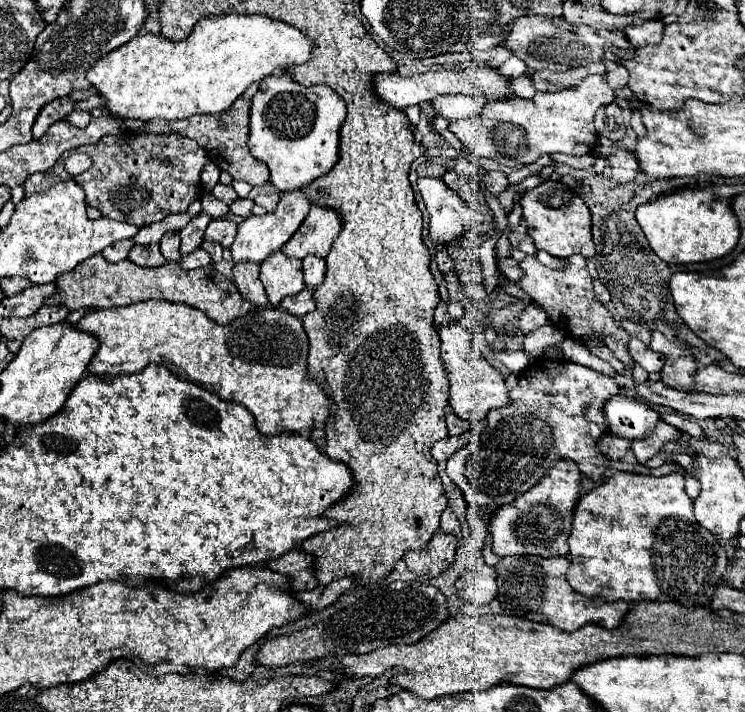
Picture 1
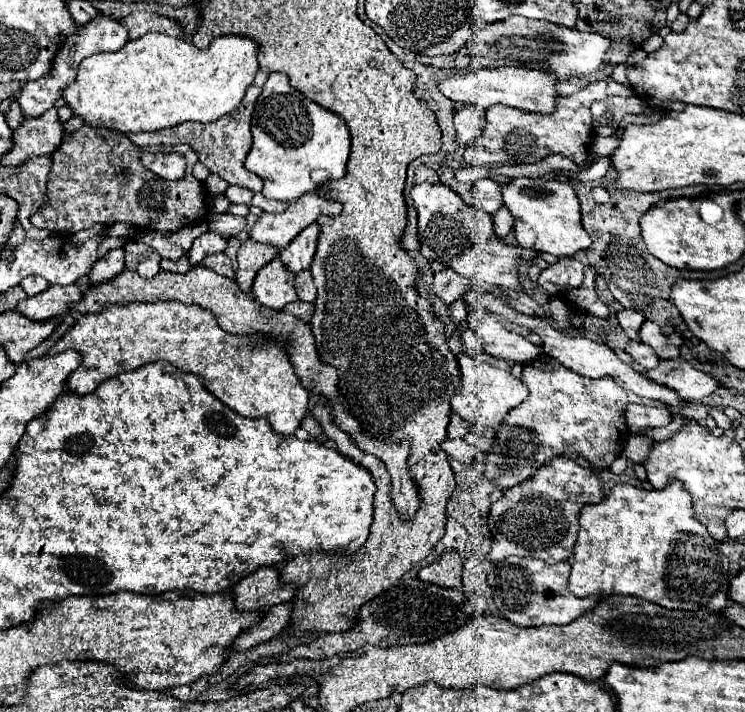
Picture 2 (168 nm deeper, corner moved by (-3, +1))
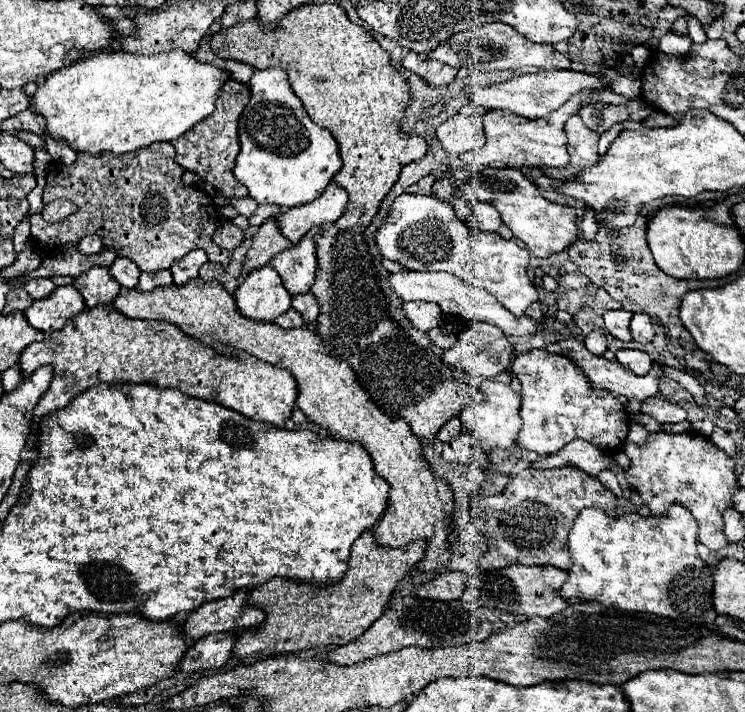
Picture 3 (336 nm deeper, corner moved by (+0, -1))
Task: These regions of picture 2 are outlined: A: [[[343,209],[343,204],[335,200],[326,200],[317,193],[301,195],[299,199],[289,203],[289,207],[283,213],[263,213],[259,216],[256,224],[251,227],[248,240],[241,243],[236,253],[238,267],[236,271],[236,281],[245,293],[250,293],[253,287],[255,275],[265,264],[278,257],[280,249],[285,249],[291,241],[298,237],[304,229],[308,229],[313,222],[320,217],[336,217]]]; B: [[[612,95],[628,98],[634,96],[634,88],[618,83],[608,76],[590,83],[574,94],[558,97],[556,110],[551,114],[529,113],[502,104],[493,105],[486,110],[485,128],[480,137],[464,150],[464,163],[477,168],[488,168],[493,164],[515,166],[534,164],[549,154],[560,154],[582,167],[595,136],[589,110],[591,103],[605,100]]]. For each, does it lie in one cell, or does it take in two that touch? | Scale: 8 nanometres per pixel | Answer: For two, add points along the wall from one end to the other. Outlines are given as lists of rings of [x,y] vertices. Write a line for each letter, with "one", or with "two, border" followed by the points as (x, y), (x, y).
A: two, border (248, 239), (270, 243), (279, 249)
B: one

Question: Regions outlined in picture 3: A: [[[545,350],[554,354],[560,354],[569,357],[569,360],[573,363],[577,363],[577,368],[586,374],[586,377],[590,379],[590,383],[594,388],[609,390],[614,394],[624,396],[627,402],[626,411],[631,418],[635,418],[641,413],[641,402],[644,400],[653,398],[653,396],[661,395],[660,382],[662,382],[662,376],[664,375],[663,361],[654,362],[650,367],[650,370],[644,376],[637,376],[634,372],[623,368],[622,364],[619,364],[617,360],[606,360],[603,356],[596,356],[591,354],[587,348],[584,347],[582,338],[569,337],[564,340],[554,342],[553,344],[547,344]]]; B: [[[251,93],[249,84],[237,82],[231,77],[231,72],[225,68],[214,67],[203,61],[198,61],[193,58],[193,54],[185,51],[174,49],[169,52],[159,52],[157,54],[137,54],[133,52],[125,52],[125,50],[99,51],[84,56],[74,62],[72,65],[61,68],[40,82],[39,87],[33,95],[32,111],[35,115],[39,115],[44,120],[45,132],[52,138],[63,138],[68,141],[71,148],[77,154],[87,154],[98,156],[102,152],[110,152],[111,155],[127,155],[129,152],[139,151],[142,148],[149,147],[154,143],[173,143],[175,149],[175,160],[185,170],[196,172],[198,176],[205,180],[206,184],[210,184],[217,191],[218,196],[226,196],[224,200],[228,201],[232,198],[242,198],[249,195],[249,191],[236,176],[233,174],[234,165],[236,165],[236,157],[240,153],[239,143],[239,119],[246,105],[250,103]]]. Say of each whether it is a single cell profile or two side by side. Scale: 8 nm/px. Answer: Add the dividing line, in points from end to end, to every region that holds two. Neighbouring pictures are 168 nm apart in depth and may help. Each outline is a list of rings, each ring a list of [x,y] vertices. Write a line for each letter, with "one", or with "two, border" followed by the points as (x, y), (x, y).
A: one
B: two, border (231, 79), (223, 85), (217, 95), (213, 111), (177, 137), (173, 142)

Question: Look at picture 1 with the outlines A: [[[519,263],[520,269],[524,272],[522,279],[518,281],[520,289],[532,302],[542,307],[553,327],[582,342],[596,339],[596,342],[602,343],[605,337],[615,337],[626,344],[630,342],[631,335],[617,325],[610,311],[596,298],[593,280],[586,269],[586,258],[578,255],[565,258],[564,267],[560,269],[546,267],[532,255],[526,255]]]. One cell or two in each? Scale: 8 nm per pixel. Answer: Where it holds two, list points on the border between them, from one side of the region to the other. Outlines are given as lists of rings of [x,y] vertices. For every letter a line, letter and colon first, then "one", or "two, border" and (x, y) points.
A: one

